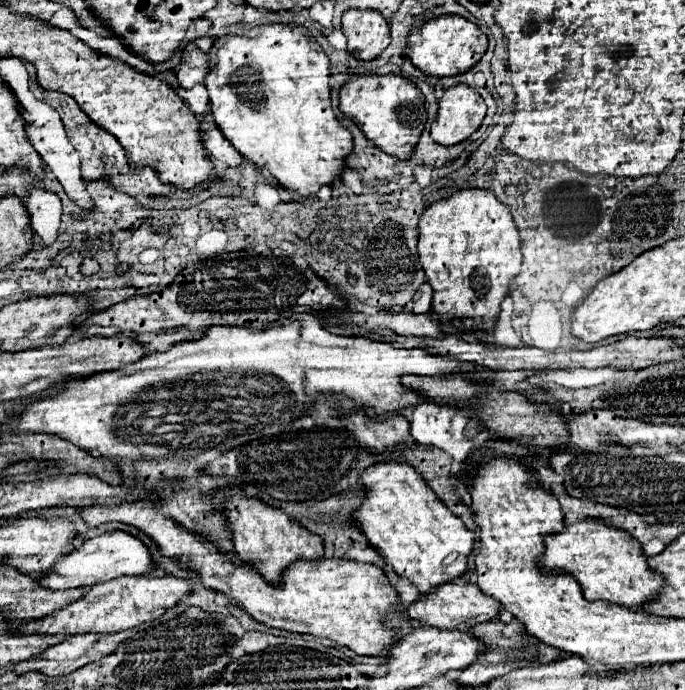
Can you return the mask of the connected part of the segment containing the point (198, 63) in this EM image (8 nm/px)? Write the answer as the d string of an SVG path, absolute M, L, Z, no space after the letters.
M190 42L184 48L180 66L176 70L176 78L178 78L180 86L182 88L192 88L194 84L204 82L206 70L208 70L208 56L194 42Z

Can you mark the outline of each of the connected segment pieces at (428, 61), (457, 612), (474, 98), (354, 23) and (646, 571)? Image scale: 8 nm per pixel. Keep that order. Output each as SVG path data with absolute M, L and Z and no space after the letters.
M446 14L434 20L428 20L420 28L414 28L414 32L410 32L408 36L404 56L410 58L410 62L416 68L420 68L426 76L442 78L442 76L454 76L472 68L484 56L486 48L488 48L488 38L474 22L458 14Z
M448 582L448 584L442 584L442 586L434 588L434 592L426 594L426 596L420 596L420 600L414 602L408 608L406 616L414 618L414 620L420 620L420 622L426 622L428 626L458 630L464 620L474 620L474 618L494 620L494 618L498 618L500 608L502 606L494 598L482 594L478 590L478 586L472 584L472 582Z
M450 86L438 100L438 116L432 122L432 140L444 146L458 144L478 130L486 116L486 104L482 96L466 86Z
M346 10L342 30L348 38L348 52L360 60L376 58L390 44L390 24L380 12Z
M580 520L566 526L558 534L546 536L544 546L546 552L542 554L540 564L550 570L554 568L554 572L572 574L582 586L584 598L588 602L606 600L620 606L630 606L634 610L642 610L642 606L658 596L658 592L662 590L664 576L656 574L648 566L648 556L644 554L640 542L632 538L626 530Z

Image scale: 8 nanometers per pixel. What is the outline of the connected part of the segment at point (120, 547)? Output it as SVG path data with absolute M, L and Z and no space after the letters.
M122 530L106 532L98 538L86 540L78 550L74 550L70 556L64 556L54 564L54 568L42 578L42 586L52 590L64 590L64 588L80 588L80 586L92 586L98 582L106 582L118 576L132 576L132 574L150 574L156 570L156 562L150 556L148 546Z

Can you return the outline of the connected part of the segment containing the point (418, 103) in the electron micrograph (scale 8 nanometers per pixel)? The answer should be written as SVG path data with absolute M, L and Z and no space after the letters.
M352 74L338 94L340 110L350 118L368 140L372 140L386 154L400 160L410 158L426 124L424 96L416 84L398 74Z

